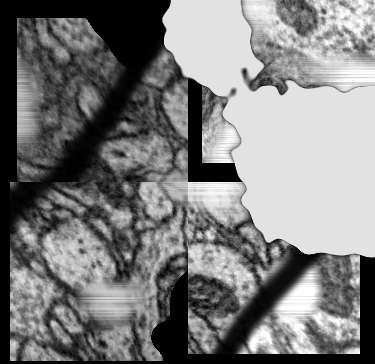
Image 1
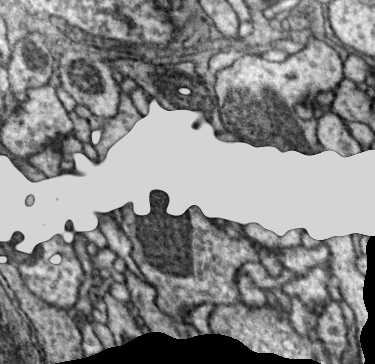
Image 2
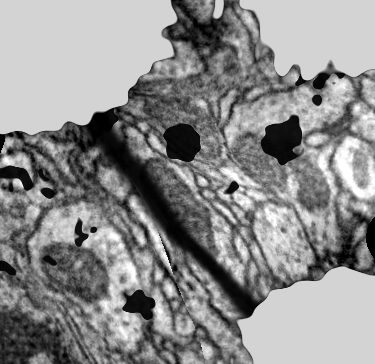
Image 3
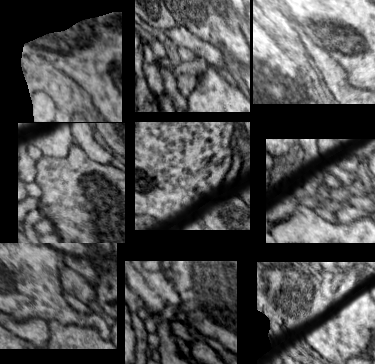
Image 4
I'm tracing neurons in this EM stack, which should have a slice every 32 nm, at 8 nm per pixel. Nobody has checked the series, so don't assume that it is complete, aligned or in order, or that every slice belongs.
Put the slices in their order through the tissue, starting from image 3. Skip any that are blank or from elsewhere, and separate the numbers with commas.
3, 2, 1, 4

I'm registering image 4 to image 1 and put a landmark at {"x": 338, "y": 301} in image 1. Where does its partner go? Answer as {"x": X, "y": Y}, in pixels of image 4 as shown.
{"x": 0, "y": 279}

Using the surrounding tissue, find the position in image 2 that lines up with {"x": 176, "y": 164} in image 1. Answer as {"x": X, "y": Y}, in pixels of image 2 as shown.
{"x": 347, "y": 76}

